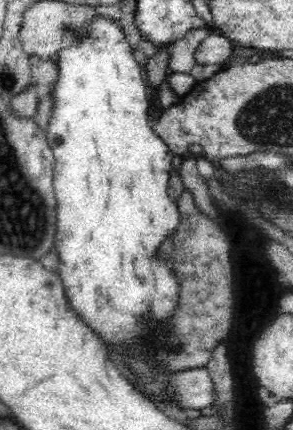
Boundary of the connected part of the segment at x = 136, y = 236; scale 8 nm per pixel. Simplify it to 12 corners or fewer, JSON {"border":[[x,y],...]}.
{"border":[[122,29],[55,57],[58,269],[146,398],[180,212]]}

